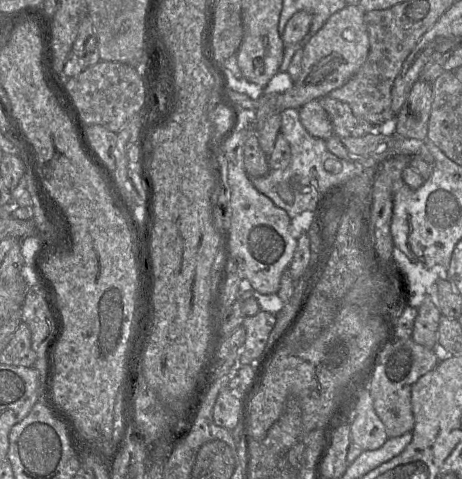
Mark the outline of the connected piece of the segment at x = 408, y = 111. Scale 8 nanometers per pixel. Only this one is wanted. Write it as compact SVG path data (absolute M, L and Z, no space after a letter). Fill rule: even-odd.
M417 80L395 116L396 133L405 138L424 140L433 101L432 84Z

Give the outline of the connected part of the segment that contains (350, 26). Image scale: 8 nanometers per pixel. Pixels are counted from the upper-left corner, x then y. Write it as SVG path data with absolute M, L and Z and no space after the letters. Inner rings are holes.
M346 5L333 14L321 29L303 46L301 73L290 89L278 94L276 108L299 109L304 104L328 95L346 84L365 63L369 53L369 36L365 12L358 5Z

